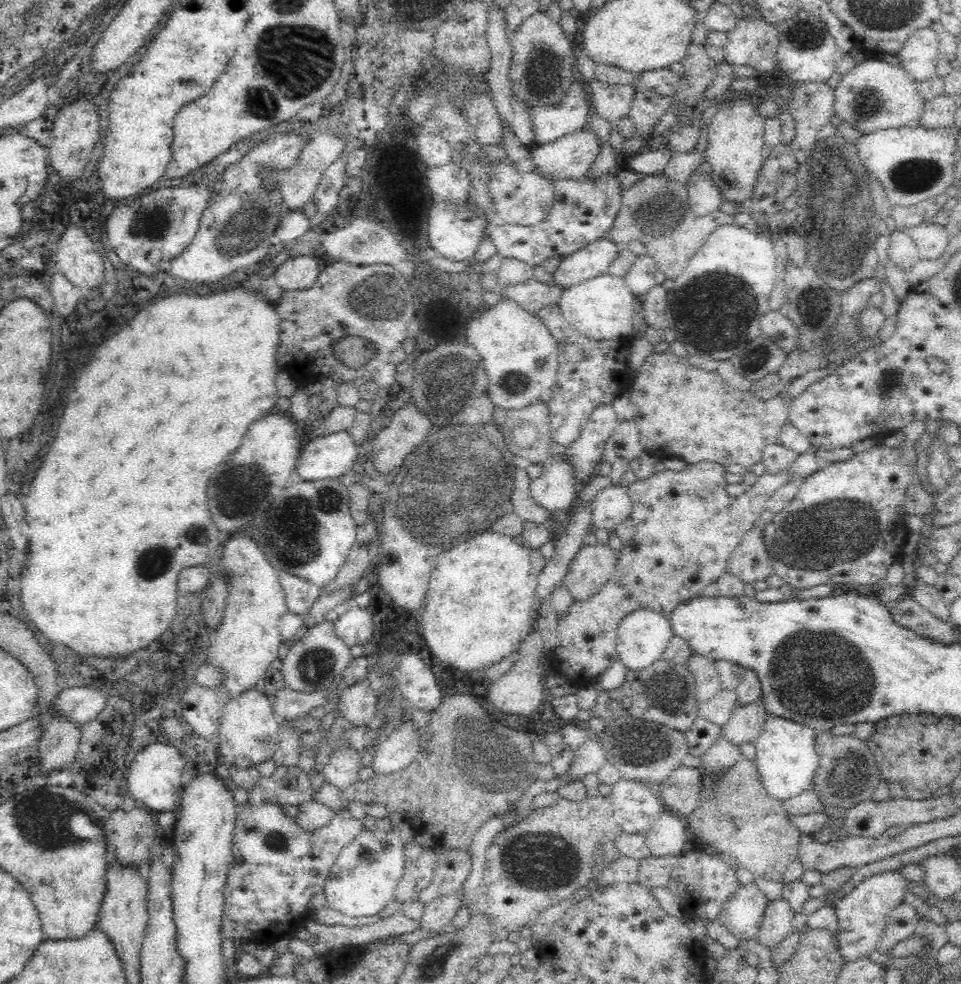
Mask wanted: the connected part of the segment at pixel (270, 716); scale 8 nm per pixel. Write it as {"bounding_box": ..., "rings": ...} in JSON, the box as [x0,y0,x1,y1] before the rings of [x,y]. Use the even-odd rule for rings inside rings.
{"bounding_box":[216,688,281,767],"rings":[[[255,688],[224,701],[221,708],[220,726],[216,732],[218,759],[222,759],[228,766],[247,767],[272,758],[280,742],[280,723],[281,721],[276,718],[272,710],[270,696],[256,691]]]}

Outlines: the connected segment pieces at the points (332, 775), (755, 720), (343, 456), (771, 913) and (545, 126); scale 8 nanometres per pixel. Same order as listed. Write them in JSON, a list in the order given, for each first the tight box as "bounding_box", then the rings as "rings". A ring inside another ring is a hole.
[{"bounding_box":[323,746,361,790],"rings":[[[342,746],[334,750],[330,762],[323,768],[324,780],[342,790],[345,786],[358,780],[358,770],[361,768],[361,757],[356,749]]]},{"bounding_box":[721,696,770,746],"rings":[[[760,696],[748,704],[738,705],[733,711],[732,718],[721,728],[721,735],[738,746],[752,744],[770,716],[764,699]]]},{"bounding_box":[296,430,361,480],"rings":[[[348,430],[325,435],[319,432],[305,441],[296,471],[300,474],[302,480],[339,478],[346,474],[346,470],[356,467],[361,456],[360,448],[357,442],[354,442]]]},{"bounding_box":[754,896,795,948],"rings":[[[783,896],[769,901],[754,939],[766,948],[776,948],[795,930],[793,927],[794,916],[795,912],[791,909],[789,902],[783,899]]]},{"bounding_box":[528,80,593,145],"rings":[[[586,80],[573,82],[563,100],[554,107],[528,107],[533,122],[535,145],[554,142],[588,127],[593,113]]]}]

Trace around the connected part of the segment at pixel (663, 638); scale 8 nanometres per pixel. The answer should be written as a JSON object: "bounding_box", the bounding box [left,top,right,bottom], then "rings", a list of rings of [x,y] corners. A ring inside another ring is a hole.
{"bounding_box":[616,608,675,670],"rings":[[[642,608],[628,614],[618,628],[616,644],[619,660],[630,670],[642,670],[648,668],[663,658],[664,652],[675,635],[671,628],[671,621],[661,613],[648,608]]]}

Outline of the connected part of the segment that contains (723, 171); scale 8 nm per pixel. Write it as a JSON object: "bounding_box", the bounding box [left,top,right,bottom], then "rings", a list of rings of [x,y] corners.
{"bounding_box":[705,100,767,203],"rings":[[[734,100],[730,106],[718,110],[709,120],[708,147],[705,150],[706,161],[712,165],[711,180],[716,184],[720,191],[721,200],[733,200],[741,203],[746,198],[750,198],[754,184],[756,184],[757,174],[765,163],[764,152],[767,151],[764,139],[765,118],[758,114],[760,104],[753,104],[749,100]]]}

